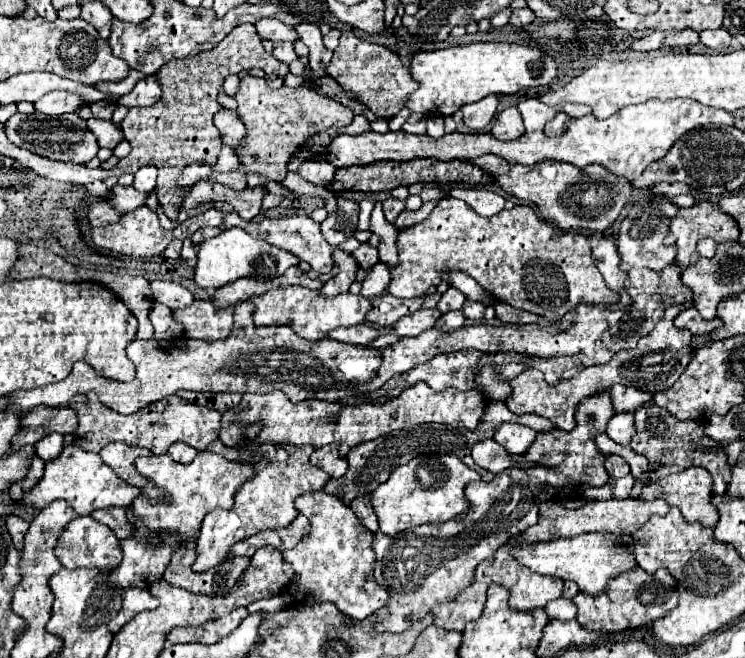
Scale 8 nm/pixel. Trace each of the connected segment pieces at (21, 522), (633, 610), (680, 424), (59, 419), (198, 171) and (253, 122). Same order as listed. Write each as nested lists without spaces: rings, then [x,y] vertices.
[[[12,514],[12,516],[6,518],[6,528],[8,528],[8,532],[12,534],[12,540],[14,540],[16,548],[22,550],[22,542],[24,542],[24,534],[26,534],[26,530],[28,530],[28,522],[26,522],[24,518]]]
[[[640,568],[634,572],[624,572],[624,576],[616,576],[616,580],[610,580],[608,592],[602,592],[600,596],[584,596],[582,592],[574,598],[574,604],[578,606],[576,620],[592,632],[622,632],[628,628],[640,628],[656,618],[666,616],[676,606],[676,582],[670,576],[668,570],[658,570],[654,574],[648,574]]]
[[[642,406],[642,408],[638,408],[634,412],[634,424],[636,424],[636,436],[632,438],[630,448],[636,450],[638,454],[644,454],[650,460],[650,472],[636,478],[636,484],[634,484],[632,494],[630,494],[634,498],[638,498],[640,488],[644,484],[654,482],[656,478],[666,476],[666,474],[672,472],[670,470],[672,468],[672,462],[670,462],[672,460],[672,446],[698,446],[698,444],[704,444],[704,446],[710,446],[710,448],[720,446],[720,444],[716,444],[716,442],[712,442],[712,440],[708,440],[704,436],[704,430],[702,430],[702,426],[698,422],[694,422],[694,420],[688,420],[688,422],[678,420],[668,410],[664,410],[660,406]]]
[[[36,408],[36,412],[32,412],[32,416],[28,416],[28,424],[30,434],[24,436],[16,436],[14,446],[24,446],[24,444],[36,444],[38,440],[42,440],[44,436],[58,432],[58,434],[74,434],[78,428],[78,418],[76,418],[76,410],[72,408]]]
[[[190,164],[184,174],[180,176],[180,184],[182,186],[192,186],[198,180],[204,180],[204,176],[208,176],[208,166],[206,164]]]
[[[244,76],[240,80],[238,92],[234,94],[238,102],[238,118],[246,126],[246,140],[238,152],[242,162],[242,172],[260,172],[268,180],[280,182],[286,176],[286,164],[298,146],[304,146],[308,138],[326,128],[342,128],[354,120],[354,112],[344,104],[322,96],[312,84],[302,84],[298,88],[270,88],[264,78]]]

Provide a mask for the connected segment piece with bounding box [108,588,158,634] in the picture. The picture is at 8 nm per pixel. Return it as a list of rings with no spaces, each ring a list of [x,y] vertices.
[[[128,588],[122,592],[122,610],[116,614],[116,618],[110,620],[110,630],[116,634],[134,614],[144,612],[146,608],[156,608],[158,600],[154,596],[148,594],[148,590],[140,590],[140,588]]]

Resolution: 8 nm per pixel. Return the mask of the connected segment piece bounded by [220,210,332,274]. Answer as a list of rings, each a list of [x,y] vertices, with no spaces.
[[[220,210],[224,214],[224,228],[230,230],[234,226],[238,228],[244,228],[248,230],[248,234],[252,238],[260,238],[268,244],[274,244],[286,252],[292,252],[294,256],[298,256],[300,260],[304,260],[306,264],[310,264],[312,270],[316,270],[318,274],[324,274],[324,272],[330,272],[332,270],[332,246],[324,240],[322,232],[320,232],[320,226],[310,218],[310,216],[286,216],[286,218],[264,218],[260,222],[254,222],[254,220],[244,220],[238,216],[238,212],[226,212],[226,210]]]

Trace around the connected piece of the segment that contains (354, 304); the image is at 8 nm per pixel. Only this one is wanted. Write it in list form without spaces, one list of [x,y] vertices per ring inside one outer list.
[[[288,286],[288,288],[276,288],[268,290],[266,294],[254,296],[248,302],[256,306],[252,320],[256,326],[276,326],[284,324],[290,326],[298,336],[306,340],[322,340],[328,332],[340,328],[340,326],[354,326],[354,324],[364,324],[366,314],[370,310],[370,300],[364,298],[362,294],[350,294],[346,292],[344,296],[336,298],[324,298],[316,290],[306,290],[302,286]]]

